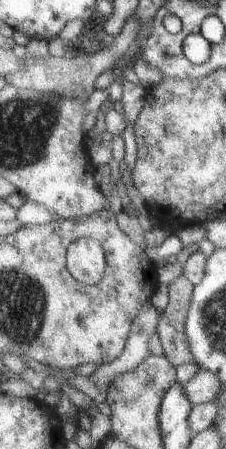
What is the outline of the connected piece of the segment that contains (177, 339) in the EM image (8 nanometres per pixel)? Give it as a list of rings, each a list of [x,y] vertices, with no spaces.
[[[184,273],[175,278],[169,284],[169,302],[158,325],[164,355],[176,368],[195,362],[186,334],[186,321],[194,289],[194,283]]]

